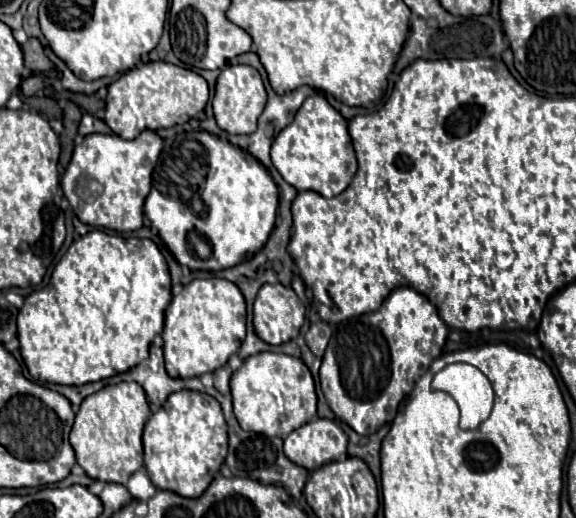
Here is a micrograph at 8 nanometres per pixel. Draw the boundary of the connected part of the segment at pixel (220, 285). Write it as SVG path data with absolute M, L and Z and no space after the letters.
M224 278L192 280L172 298L162 330L164 360L170 378L194 378L226 366L246 336L246 302L236 284Z

